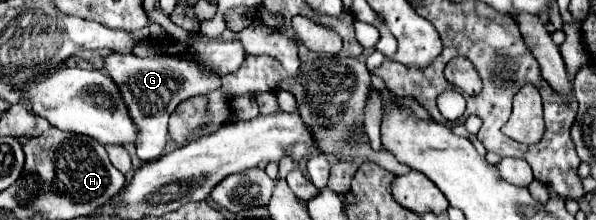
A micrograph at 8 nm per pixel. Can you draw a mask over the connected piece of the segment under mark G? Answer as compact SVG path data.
M112 52L104 60L106 74L118 84L124 102L130 110L130 116L140 132L140 138L136 142L136 154L142 162L158 160L170 140L168 136L168 116L172 110L186 98L192 96L206 96L220 88L220 76L214 72L198 66L192 60L184 60L178 56L166 56L166 58L138 58L134 54L120 54Z

